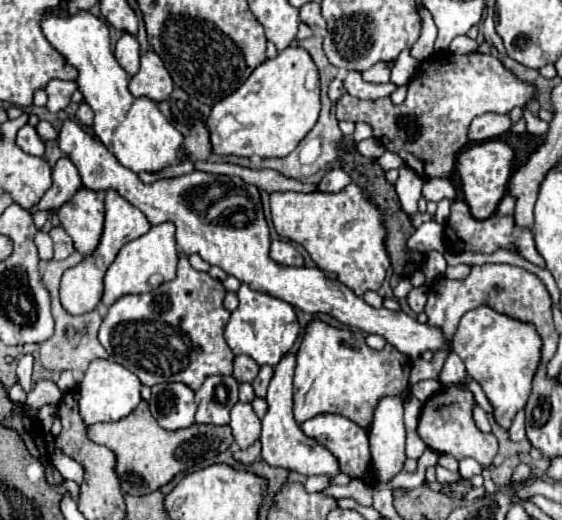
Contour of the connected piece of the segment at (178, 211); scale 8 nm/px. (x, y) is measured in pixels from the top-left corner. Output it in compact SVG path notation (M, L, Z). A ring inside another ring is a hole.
M74 121L64 123L58 143L78 167L84 187L92 191L108 191L110 187L116 189L124 199L138 207L152 225L172 221L176 225L176 243L186 255L198 253L204 261L222 267L228 275L248 283L254 291L284 299L304 313L326 313L342 325L356 327L364 333L382 335L392 347L410 359L420 357L426 349L436 351L444 347L444 337L438 327L430 327L428 323L422 325L402 311L390 311L384 307L374 309L338 279L330 279L316 267L282 267L270 259L270 233L262 213L260 193L254 185L244 183L240 177L194 171L176 179L158 179L144 185L136 173L122 167L94 135L84 131L84 127Z

